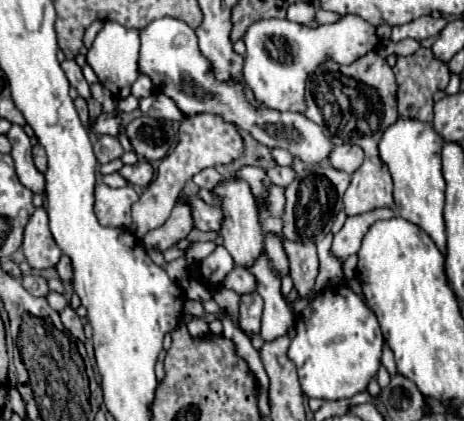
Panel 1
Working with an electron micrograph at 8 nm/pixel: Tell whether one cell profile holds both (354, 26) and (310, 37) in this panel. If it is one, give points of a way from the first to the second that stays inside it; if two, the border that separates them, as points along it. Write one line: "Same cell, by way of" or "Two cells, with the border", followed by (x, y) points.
Same cell, by way of (332, 37)

